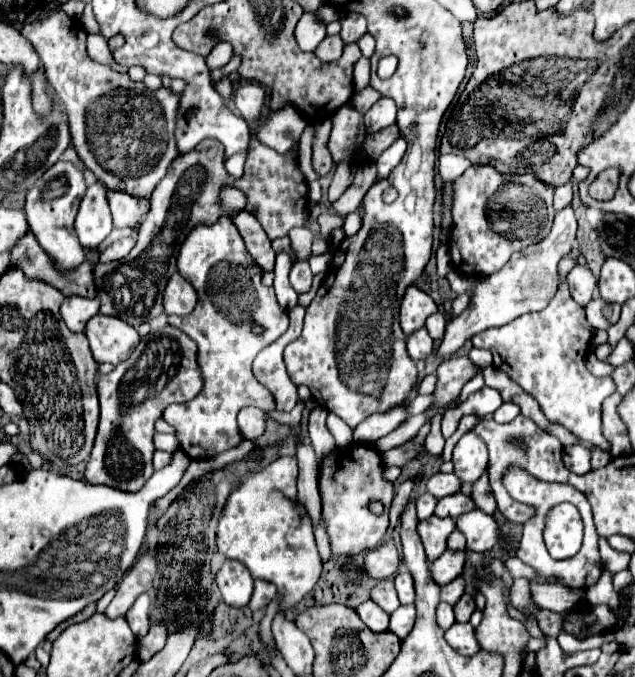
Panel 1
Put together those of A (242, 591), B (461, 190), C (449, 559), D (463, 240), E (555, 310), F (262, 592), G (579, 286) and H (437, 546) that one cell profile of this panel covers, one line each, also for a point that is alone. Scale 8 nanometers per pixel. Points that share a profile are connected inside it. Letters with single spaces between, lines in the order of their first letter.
A
B D
C
E
F
G
H

